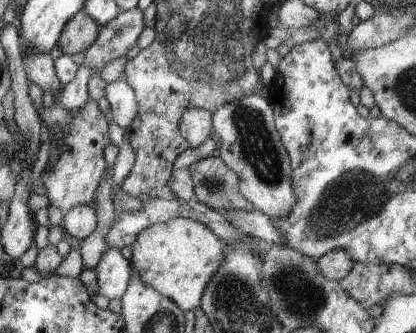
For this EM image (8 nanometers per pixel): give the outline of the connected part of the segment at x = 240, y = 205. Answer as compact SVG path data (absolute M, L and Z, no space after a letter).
M214 154L189 166L197 201L209 208L254 211L255 207L239 190L238 176Z

